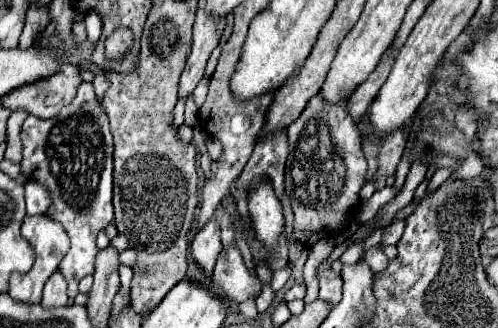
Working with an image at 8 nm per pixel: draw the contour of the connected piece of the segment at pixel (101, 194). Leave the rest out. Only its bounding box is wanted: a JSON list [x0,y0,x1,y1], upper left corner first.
[22,81,114,298]

